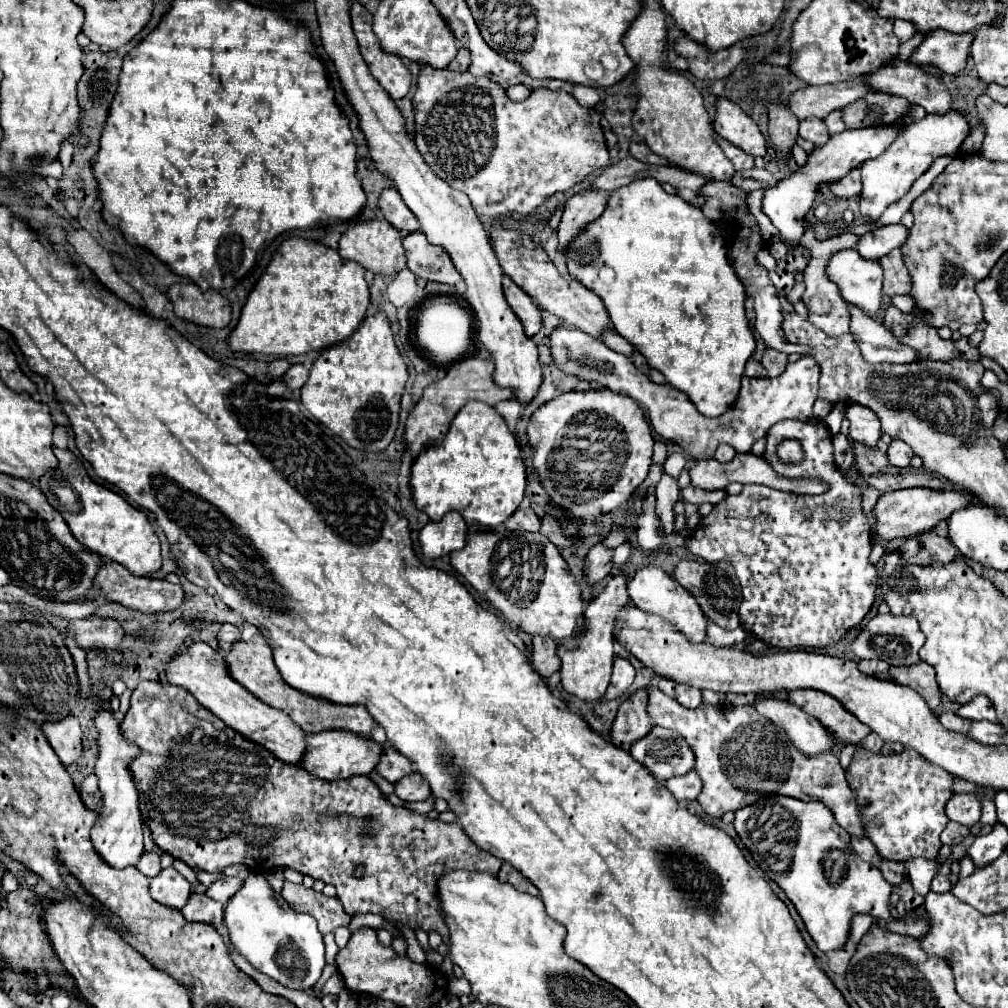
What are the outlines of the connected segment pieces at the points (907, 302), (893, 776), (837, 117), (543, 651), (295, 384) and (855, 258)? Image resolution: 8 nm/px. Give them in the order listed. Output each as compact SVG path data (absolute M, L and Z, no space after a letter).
M896 295L896 297L892 297L892 305L894 305L898 311L902 311L902 313L910 313L910 311L916 309L914 299L912 299L910 295Z
M860 747L846 769L846 779L856 795L866 837L874 843L882 859L938 857L942 847L940 833L948 823L944 805L952 796L952 777L946 771L924 761L914 749L904 749L898 755L880 755Z
M837 109L830 113L824 122L828 128L829 134L840 133L845 130L845 124L842 121L842 109Z
M534 637L532 639L532 661L534 661L534 669L546 679L552 673L556 673L560 669L560 659L556 655L558 649L558 641L554 641L552 637Z
M292 365L286 375L284 375L284 383L288 389L300 389L308 379L308 369L304 365Z
M854 249L836 253L828 267L826 275L834 281L842 297L868 315L878 315L882 309L882 265L880 261L862 259Z

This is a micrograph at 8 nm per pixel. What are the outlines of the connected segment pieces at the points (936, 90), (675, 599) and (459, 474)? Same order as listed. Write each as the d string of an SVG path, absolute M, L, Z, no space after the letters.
M898 61L898 65L884 65L876 73L864 75L874 91L898 95L926 109L926 113L948 113L952 109L952 97L946 85L924 73L918 65Z
M644 567L640 569L634 579L630 579L630 587L628 587L630 599L632 603L640 609L640 611L648 611L654 615L664 617L666 621L674 623L688 639L694 639L696 643L706 641L706 627L708 627L708 619L702 613L698 601L694 599L694 595L690 595L676 579L672 579L668 573L664 573L660 567Z
M472 401L458 411L450 425L450 431L440 443L420 451L410 469L410 483L414 489L416 507L424 511L432 521L442 519L448 511L458 511L470 527L494 529L518 509L526 487L526 467L522 451L502 415L498 415L498 411L486 403Z

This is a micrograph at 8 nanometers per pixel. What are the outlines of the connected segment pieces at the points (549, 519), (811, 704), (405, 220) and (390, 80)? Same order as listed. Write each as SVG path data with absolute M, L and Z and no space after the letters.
M544 515L544 517L542 517L540 533L546 535L558 549L564 549L564 547L570 545L570 539L566 539L566 537L562 535L562 531L560 531L560 523L558 523L558 519L552 517L552 515Z
M798 689L790 693L790 701L816 717L840 745L858 745L870 733L870 727L854 719L834 697L822 691Z
M390 187L382 193L380 211L384 213L384 219L388 223L392 223L394 227L398 227L404 235L418 231L418 221L414 219L414 215L410 215L410 211L406 211L406 203L402 203L402 199L398 199L398 193L394 191L394 187Z
M352 3L350 15L362 57L366 59L374 79L388 91L392 99L402 99L412 85L408 67L396 55L384 53L378 37L372 33L372 15L360 3Z

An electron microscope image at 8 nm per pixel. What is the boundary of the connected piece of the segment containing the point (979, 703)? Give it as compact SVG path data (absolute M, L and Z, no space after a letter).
M972 699L970 703L960 705L960 709L956 711L956 715L960 715L962 719L968 719L968 721L988 719L988 721L998 723L998 719L994 715L994 707L990 705L990 699Z

